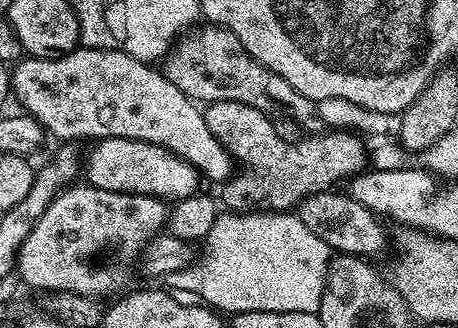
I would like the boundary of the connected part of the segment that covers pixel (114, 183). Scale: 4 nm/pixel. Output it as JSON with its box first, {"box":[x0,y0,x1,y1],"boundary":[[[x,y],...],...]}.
{"box":[84,137,200,203],"boundary":[[[104,137],[84,161],[84,177],[89,184],[104,191],[117,193],[135,193],[160,197],[167,203],[173,203],[199,192],[200,174],[184,159],[156,143],[144,143],[136,139],[123,137]]]}

